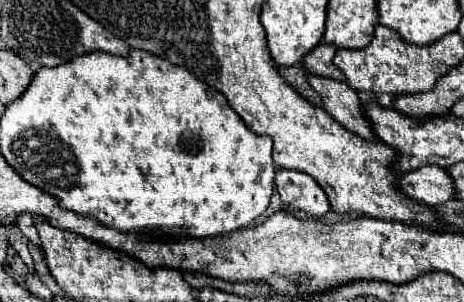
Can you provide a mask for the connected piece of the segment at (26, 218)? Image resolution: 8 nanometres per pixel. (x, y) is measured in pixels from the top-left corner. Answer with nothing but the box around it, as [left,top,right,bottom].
[16,213,40,247]

